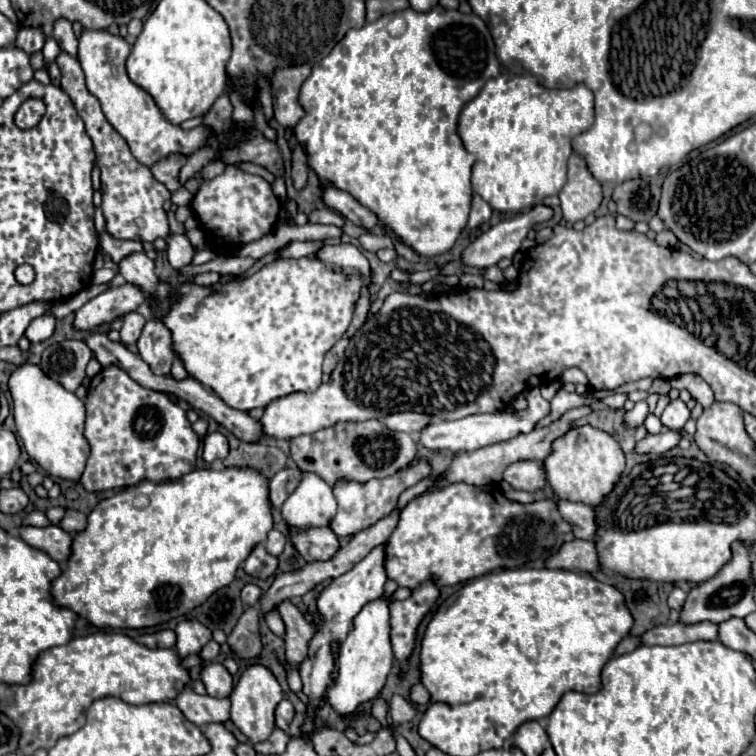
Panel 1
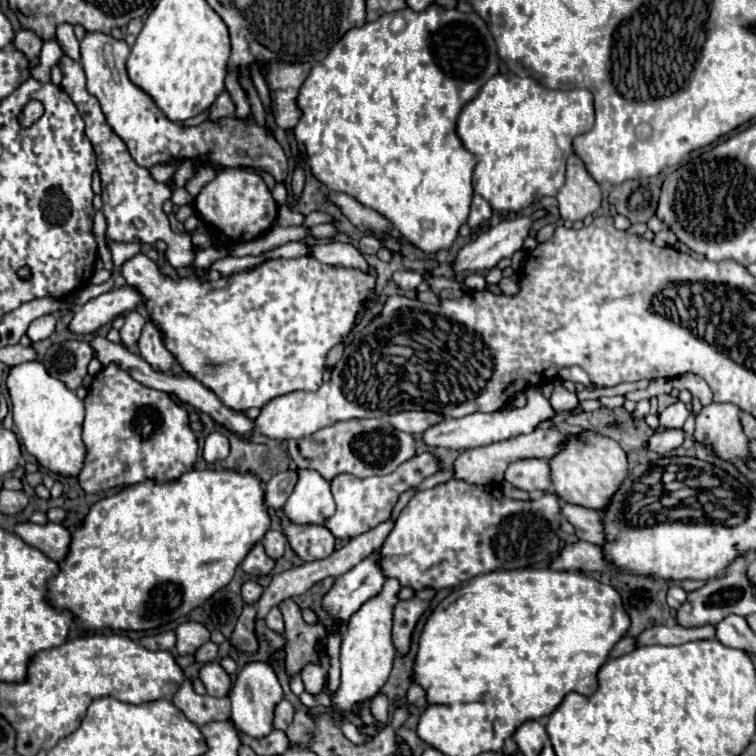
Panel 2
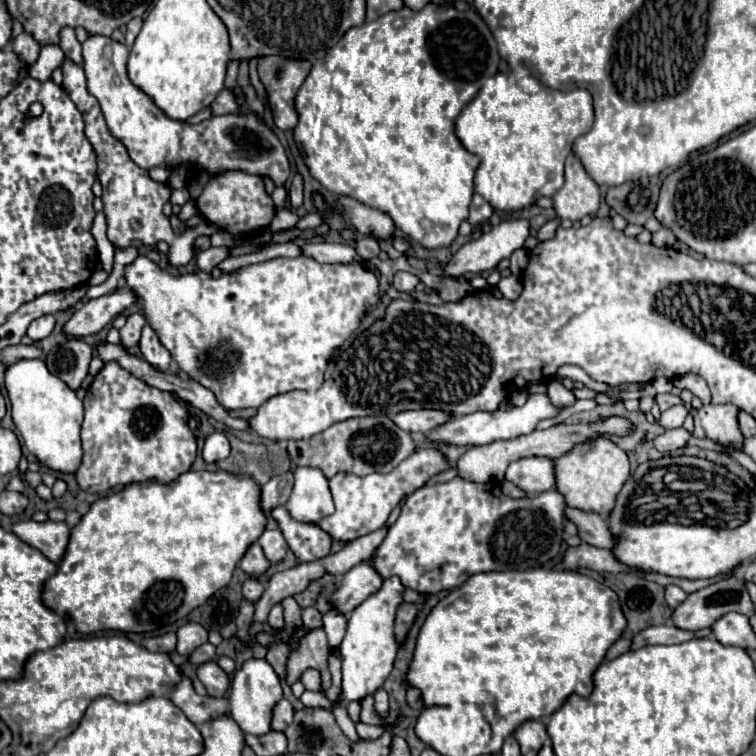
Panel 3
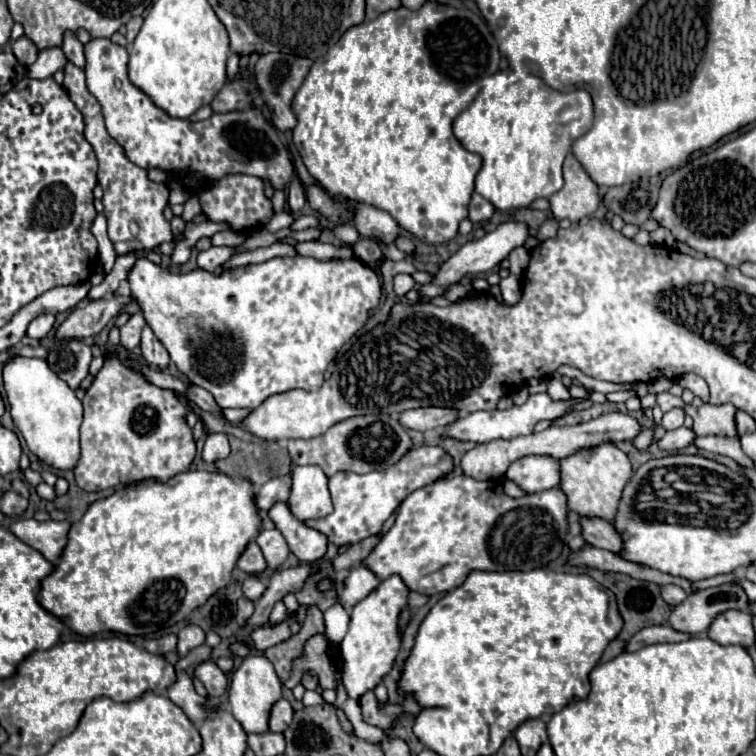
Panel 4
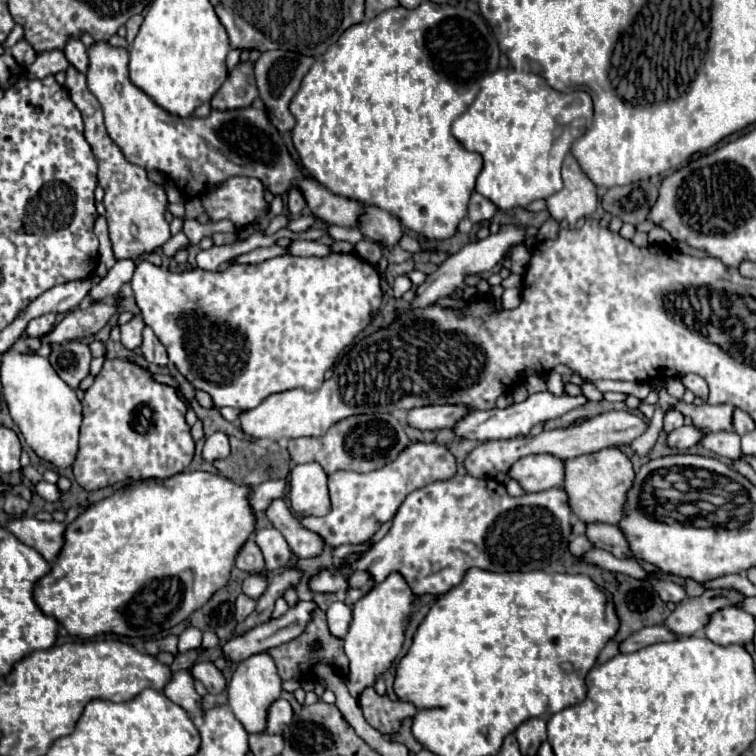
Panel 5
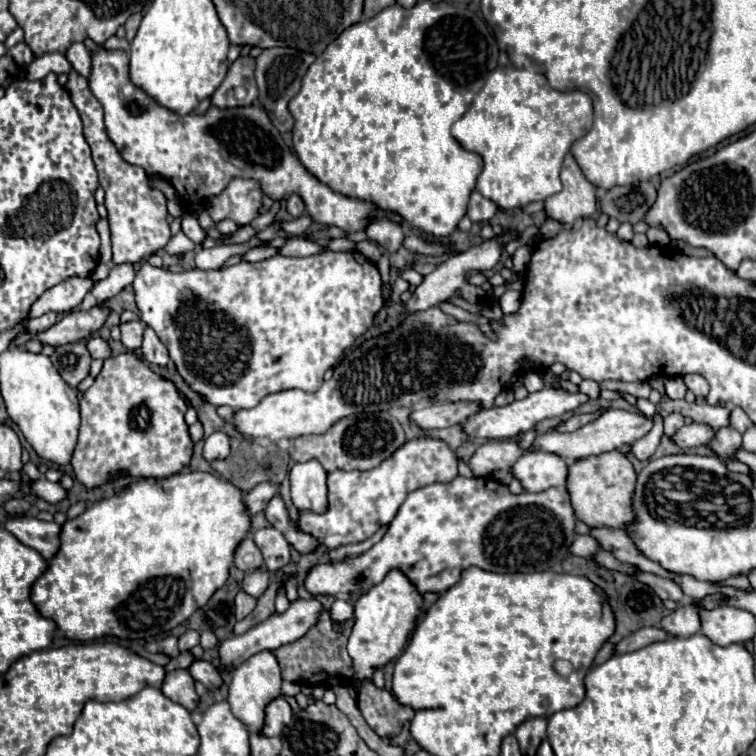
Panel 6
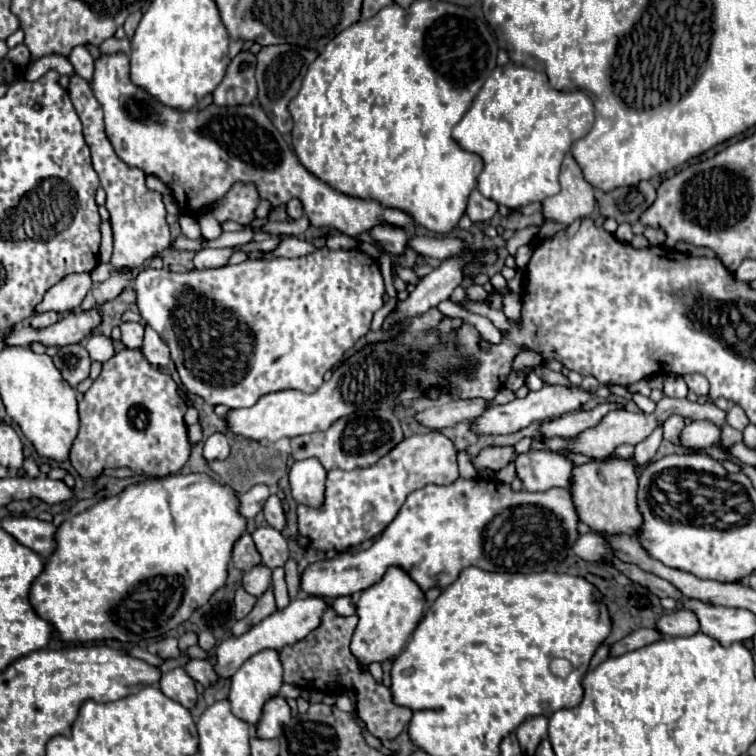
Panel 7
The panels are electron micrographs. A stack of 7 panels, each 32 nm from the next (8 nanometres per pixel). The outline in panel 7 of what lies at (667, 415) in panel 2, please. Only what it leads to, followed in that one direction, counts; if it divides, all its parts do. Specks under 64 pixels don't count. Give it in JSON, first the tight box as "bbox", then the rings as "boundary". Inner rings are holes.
{"bbox":[664,416,684,444],"boundary":[[[670,416],[666,422],[664,422],[664,438],[674,442],[674,444],[680,444],[678,436],[680,436],[680,430],[684,428],[684,418],[682,416]]]}

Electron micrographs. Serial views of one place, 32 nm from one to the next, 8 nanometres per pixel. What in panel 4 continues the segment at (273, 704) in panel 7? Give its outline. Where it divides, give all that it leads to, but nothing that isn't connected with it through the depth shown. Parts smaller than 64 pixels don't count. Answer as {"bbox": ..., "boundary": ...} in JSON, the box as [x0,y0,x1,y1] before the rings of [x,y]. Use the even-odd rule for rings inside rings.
{"bbox":[270,700,292,732],"boundary":[[[278,700],[272,706],[272,714],[270,714],[270,732],[284,732],[284,728],[288,728],[288,724],[292,722],[292,706],[288,700]]]}

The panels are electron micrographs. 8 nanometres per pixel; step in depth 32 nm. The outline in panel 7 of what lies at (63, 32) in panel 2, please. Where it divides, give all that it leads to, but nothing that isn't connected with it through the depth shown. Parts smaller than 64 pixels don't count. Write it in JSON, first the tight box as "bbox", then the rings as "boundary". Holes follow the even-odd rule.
{"bbox":[68,46,94,80],"boundary":[[[86,46],[72,48],[68,60],[74,66],[74,70],[76,70],[78,76],[82,76],[84,80],[92,80],[92,74],[94,74],[94,58],[86,50]]]}

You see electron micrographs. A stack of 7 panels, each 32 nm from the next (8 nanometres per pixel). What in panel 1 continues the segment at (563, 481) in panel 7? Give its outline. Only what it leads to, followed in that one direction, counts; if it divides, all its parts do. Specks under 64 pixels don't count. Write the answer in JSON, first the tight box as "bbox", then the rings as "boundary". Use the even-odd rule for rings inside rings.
{"bbox":[502,460,546,492],"boundary":[[[520,460],[516,464],[510,464],[502,480],[508,482],[514,490],[526,490],[526,492],[536,492],[546,484],[546,474],[542,468],[542,462],[530,462],[530,460]]]}

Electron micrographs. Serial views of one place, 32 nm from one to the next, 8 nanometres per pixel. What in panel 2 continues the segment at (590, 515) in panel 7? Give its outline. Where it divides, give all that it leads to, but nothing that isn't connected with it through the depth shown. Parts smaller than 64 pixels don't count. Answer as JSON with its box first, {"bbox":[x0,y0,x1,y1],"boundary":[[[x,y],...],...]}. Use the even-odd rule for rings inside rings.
{"bbox":[548,430,628,510],"boundary":[[[584,430],[578,436],[568,438],[564,444],[560,444],[556,456],[552,456],[548,464],[554,492],[564,502],[580,504],[592,510],[606,508],[612,494],[620,488],[622,480],[628,474],[626,454],[620,444],[594,430]]]}

